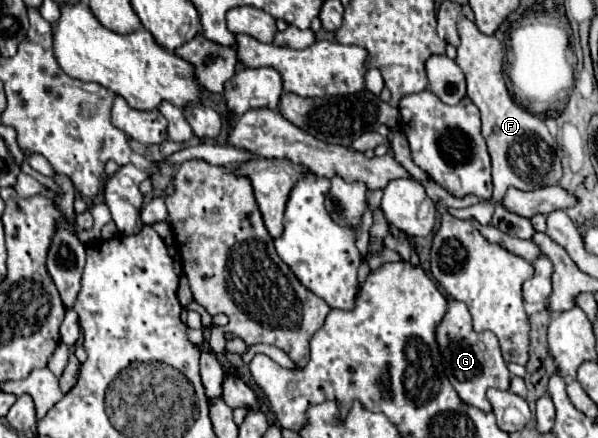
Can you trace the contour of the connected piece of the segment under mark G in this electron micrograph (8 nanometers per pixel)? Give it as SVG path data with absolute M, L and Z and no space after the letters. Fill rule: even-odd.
M447 300L447 312L441 324L437 326L435 340L445 362L445 374L453 384L453 388L457 390L459 398L471 406L477 406L483 412L491 412L491 404L485 396L487 388L493 386L499 390L507 390L511 380L511 372L507 370L507 364L501 356L495 334L475 332L467 306L459 300Z

